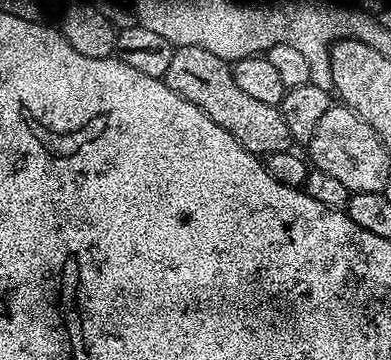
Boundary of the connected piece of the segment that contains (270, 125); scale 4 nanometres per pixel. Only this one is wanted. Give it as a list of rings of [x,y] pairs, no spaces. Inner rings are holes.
[[[194,45],[176,46],[163,80],[171,91],[195,103],[195,107],[219,123],[219,127],[230,133],[247,152],[258,155],[290,152],[294,139],[280,108],[246,95],[235,84],[230,62],[224,61],[219,55],[211,55],[211,51],[203,51],[203,47]]]

